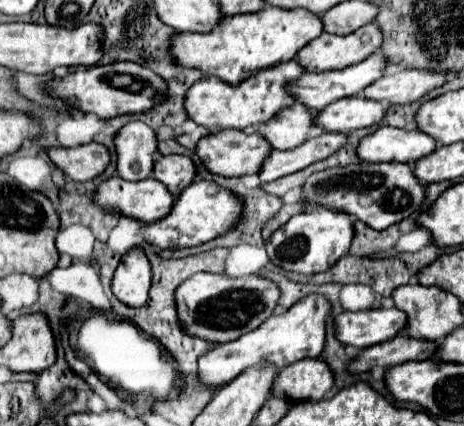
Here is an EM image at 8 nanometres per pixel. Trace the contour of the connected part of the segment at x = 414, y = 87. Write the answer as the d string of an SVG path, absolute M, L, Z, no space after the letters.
M400 70L392 76L378 78L368 88L364 88L358 96L364 96L368 100L376 102L388 102L392 106L398 104L410 104L424 96L424 92L430 92L442 84L446 76L424 72L424 70Z

